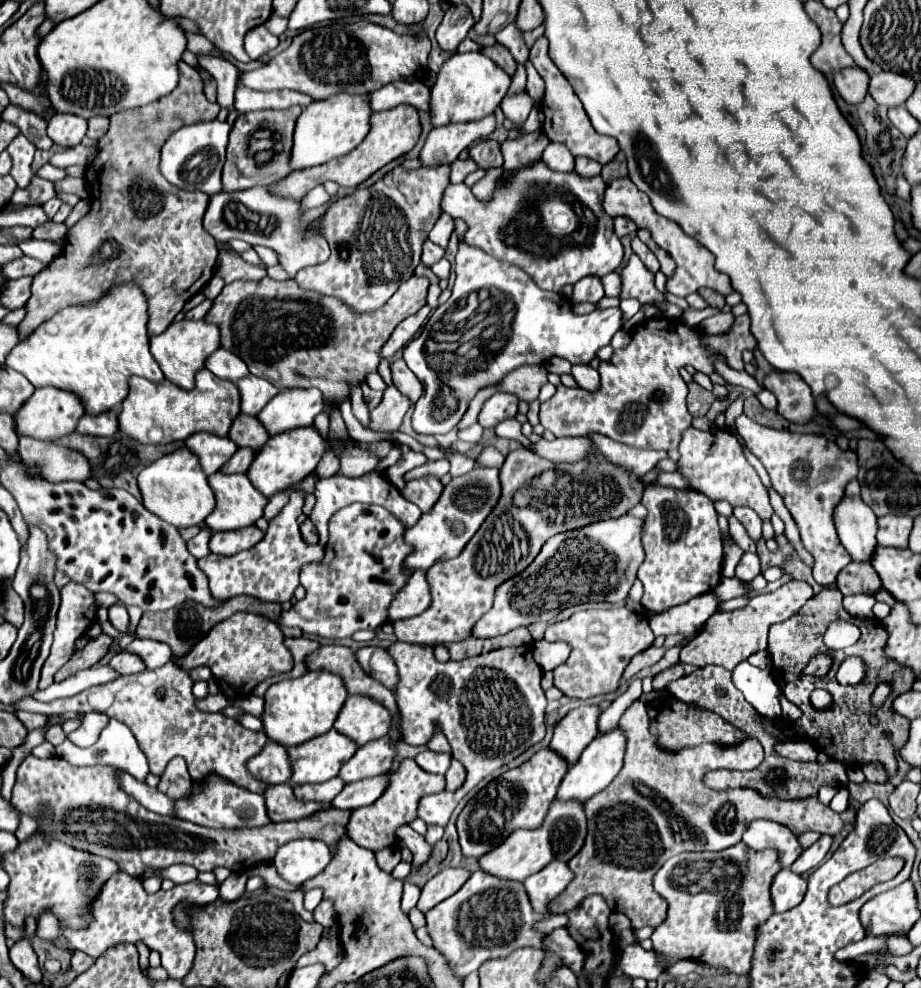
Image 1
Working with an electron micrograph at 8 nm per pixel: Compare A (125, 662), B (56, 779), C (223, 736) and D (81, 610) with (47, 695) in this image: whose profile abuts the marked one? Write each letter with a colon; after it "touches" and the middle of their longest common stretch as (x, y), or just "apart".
A: touches (114, 669)
B: apart
C: touches (74, 694)
D: touches (47, 687)

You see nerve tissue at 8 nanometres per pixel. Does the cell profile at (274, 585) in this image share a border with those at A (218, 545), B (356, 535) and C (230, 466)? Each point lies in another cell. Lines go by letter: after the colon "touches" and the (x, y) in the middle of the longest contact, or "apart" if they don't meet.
A: touches (239, 551)
B: touches (310, 563)
C: apart

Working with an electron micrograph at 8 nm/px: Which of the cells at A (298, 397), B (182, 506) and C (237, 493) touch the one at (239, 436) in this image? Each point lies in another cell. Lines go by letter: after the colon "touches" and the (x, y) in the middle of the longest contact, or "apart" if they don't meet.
A: touches (263, 426)
B: apart
C: apart

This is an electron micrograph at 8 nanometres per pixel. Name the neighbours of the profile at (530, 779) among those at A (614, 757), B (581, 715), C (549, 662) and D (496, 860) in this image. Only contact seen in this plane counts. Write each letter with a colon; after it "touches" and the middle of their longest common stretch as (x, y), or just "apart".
A: touches (560, 783)
B: touches (559, 755)
C: apart
D: touches (519, 828)

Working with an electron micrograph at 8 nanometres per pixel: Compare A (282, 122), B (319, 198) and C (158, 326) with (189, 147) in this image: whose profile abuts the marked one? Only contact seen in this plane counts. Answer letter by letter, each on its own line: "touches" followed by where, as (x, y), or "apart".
A: touches (225, 158)
B: apart
C: touches (159, 159)

